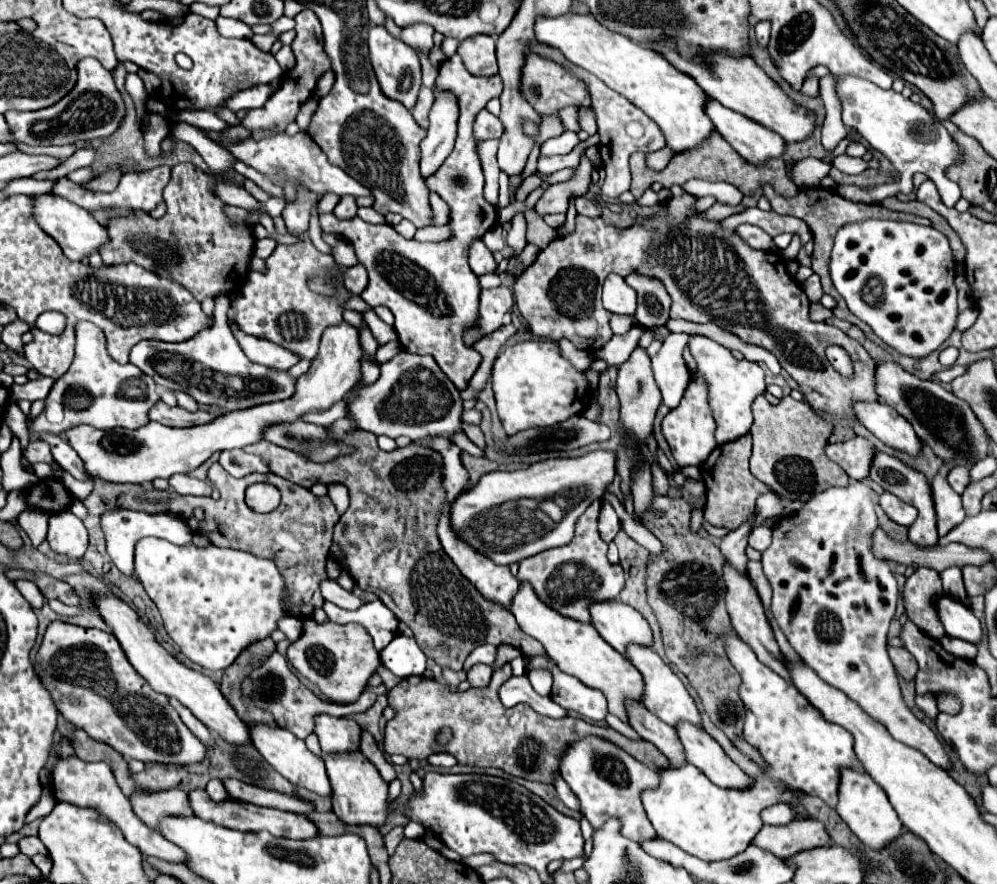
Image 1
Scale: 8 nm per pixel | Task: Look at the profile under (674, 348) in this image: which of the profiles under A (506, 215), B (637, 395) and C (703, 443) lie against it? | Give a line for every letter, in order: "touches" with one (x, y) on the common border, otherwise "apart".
A: apart
B: touches (654, 379)
C: touches (685, 391)

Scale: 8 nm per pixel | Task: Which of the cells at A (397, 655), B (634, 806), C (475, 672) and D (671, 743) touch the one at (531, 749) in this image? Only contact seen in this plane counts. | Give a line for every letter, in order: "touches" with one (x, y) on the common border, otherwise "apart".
A: touches (412, 675)
B: touches (609, 742)
C: touches (488, 684)
D: touches (658, 749)

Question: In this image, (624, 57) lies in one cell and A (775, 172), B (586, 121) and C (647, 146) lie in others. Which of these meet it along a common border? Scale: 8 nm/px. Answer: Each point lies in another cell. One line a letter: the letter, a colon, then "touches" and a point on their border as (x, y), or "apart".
A: touches (695, 145)
B: apart
C: touches (607, 86)

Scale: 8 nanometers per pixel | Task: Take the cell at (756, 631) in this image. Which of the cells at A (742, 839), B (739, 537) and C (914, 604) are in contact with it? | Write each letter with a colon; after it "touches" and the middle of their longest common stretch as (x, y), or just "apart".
A: touches (758, 658)
B: touches (735, 567)
C: apart

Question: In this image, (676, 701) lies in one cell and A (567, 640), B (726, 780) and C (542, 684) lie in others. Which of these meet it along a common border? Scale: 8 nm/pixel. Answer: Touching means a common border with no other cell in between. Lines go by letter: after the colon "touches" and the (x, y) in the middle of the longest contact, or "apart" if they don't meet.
A: touches (639, 672)
B: touches (688, 721)
C: apart

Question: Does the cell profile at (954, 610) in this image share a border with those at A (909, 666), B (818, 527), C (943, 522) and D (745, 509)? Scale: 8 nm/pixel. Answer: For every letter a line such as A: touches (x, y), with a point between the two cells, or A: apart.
A: apart
B: apart
C: apart
D: apart

